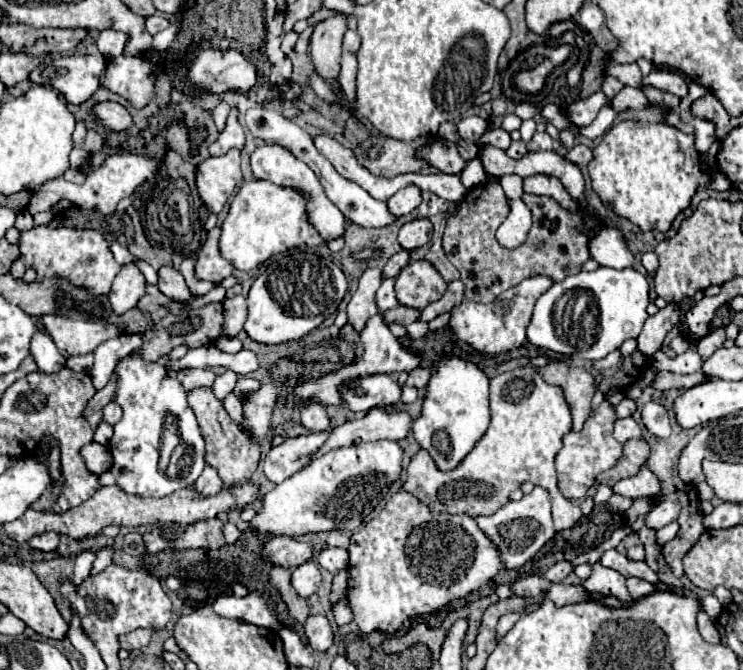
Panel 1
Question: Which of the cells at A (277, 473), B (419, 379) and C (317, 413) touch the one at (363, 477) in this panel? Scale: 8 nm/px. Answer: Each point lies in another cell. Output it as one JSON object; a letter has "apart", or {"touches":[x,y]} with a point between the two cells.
{"A":{"touches":[293,473]},"B":"apart","C":"apart"}

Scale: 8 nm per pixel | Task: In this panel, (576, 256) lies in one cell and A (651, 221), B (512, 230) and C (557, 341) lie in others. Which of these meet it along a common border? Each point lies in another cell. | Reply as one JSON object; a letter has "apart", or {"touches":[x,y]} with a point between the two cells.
{"A":"apart","B":{"touches":[504,221]},"C":{"touches":[566,277]}}

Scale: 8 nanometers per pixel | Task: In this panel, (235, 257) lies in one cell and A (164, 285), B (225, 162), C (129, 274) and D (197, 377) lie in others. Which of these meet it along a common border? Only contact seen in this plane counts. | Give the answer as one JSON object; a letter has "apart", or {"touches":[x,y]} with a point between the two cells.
{"A":"apart","B":{"touches":[234,194]},"C":"apart","D":"apart"}

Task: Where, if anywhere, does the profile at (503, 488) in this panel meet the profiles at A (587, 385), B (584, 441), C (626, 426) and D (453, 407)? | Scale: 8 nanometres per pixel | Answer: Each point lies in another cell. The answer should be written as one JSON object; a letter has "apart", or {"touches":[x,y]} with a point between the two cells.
{"A":{"touches":[562,395]},"B":{"touches":[556,468]},"C":"apart","D":{"touches":[474,444]}}

